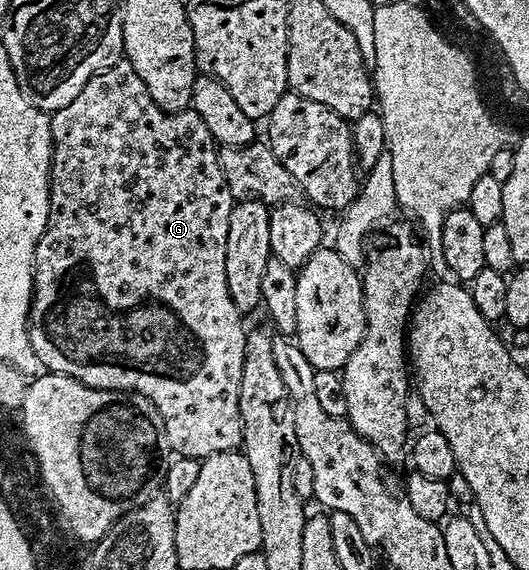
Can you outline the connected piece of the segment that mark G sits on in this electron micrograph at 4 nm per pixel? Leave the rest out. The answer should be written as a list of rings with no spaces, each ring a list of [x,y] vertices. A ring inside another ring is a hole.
[[[117,58],[114,65],[110,65],[106,70],[99,71],[86,85],[82,85],[82,93],[70,101],[70,105],[62,105],[62,109],[51,112],[52,121],[52,167],[48,171],[48,220],[46,229],[36,246],[36,256],[32,266],[32,310],[28,316],[28,340],[38,357],[40,367],[57,375],[68,375],[72,379],[77,379],[79,383],[85,383],[87,387],[94,389],[106,389],[107,391],[130,391],[148,400],[160,416],[162,428],[162,439],[166,444],[173,447],[176,455],[185,455],[191,459],[205,460],[210,455],[217,455],[223,451],[237,450],[244,441],[244,426],[240,420],[240,386],[242,385],[242,365],[244,364],[244,341],[246,338],[245,320],[242,318],[240,310],[230,299],[230,289],[226,289],[226,229],[230,229],[230,209],[234,202],[232,190],[228,188],[228,183],[224,180],[224,174],[220,168],[220,160],[215,150],[211,151],[208,146],[213,146],[214,140],[211,133],[206,129],[202,117],[191,109],[178,112],[163,111],[150,97],[142,77],[134,73],[134,65],[126,58]]]

